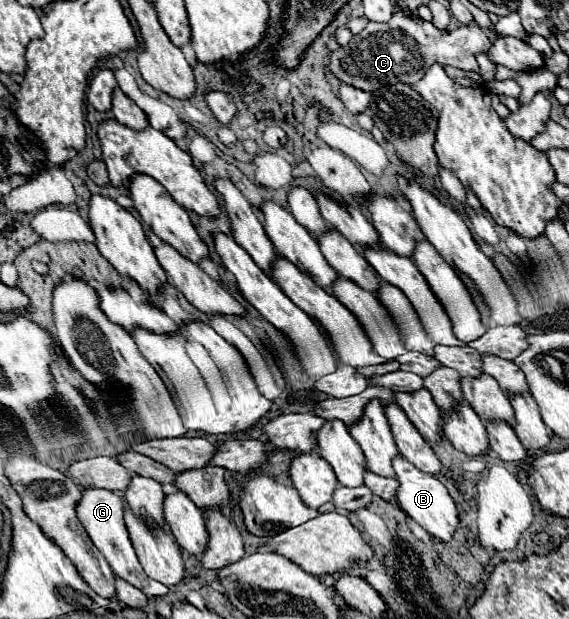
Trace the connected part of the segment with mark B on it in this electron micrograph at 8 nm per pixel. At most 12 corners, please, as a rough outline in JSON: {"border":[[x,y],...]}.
{"border":[[395,457],[397,503],[431,537],[451,541],[455,501],[435,475]]}

